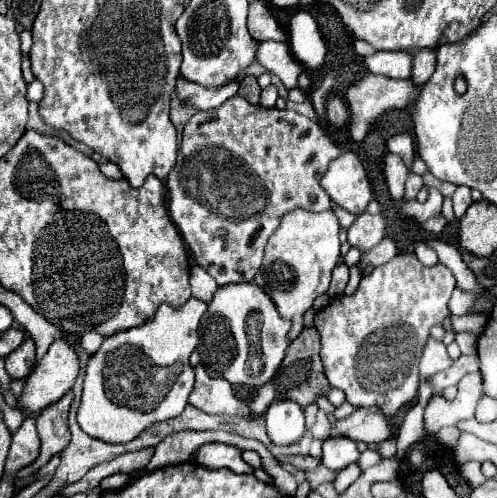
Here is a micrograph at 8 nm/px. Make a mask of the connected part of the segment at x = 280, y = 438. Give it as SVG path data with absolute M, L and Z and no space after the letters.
M273 400L263 418L267 422L267 434L275 444L293 444L305 434L303 410L293 400Z

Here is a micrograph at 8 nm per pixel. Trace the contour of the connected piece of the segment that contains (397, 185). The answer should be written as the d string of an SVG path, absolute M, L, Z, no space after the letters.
M387 154L385 156L385 180L387 180L387 188L393 200L401 200L403 198L403 188L405 188L405 180L407 180L407 168L403 164L403 160L397 154Z

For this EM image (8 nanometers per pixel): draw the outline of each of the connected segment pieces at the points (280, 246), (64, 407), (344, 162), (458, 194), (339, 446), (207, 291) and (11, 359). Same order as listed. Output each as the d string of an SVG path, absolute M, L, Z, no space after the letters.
M307 210L287 212L279 228L269 238L265 246L263 266L255 276L255 284L271 296L271 300L279 308L279 314L285 320L291 320L291 340L301 334L303 314L313 306L313 300L327 292L331 282L331 270L341 262L339 246L339 222L331 210L321 214Z
M67 392L59 402L42 410L41 416L36 419L37 431L41 436L41 454L33 464L29 464L15 478L23 478L37 472L41 466L45 466L51 460L51 456L59 454L69 444L67 416L69 416L71 402L73 402L73 392Z
M351 150L343 152L329 164L329 170L321 178L321 186L333 204L349 210L355 216L365 212L371 200L371 182L359 156Z
M457 186L457 190L455 190L455 194L451 196L453 198L453 210L455 210L455 216L457 216L457 220L465 214L465 210L471 206L471 188L467 188L467 186Z
M331 436L331 438L323 440L323 458L321 460L323 460L325 468L339 472L341 468L359 460L357 442L347 436Z
M191 266L191 274L189 274L189 284L191 284L191 296L201 300L201 302L209 302L213 292L217 290L217 282L201 268L201 266Z
M27 336L25 342L21 344L21 348L17 348L17 352L11 352L5 358L5 370L11 380L27 378L31 374L33 362L35 362L35 342L33 342L33 338Z

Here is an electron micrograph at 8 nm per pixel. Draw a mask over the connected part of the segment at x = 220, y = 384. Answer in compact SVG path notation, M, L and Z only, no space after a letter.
M195 366L195 390L189 404L201 408L207 414L229 414L245 420L259 420L251 414L249 404L233 396L231 384L223 378L209 378L203 366Z

